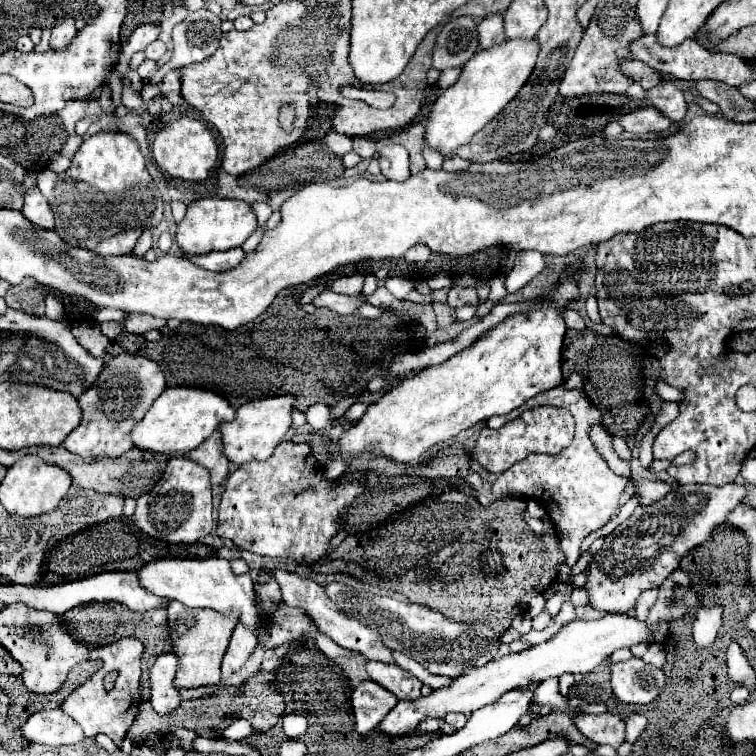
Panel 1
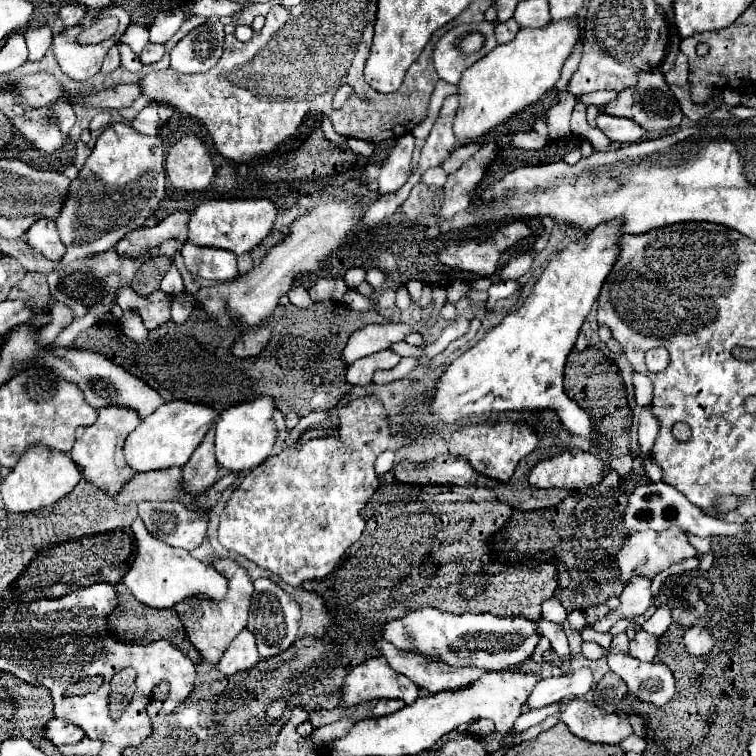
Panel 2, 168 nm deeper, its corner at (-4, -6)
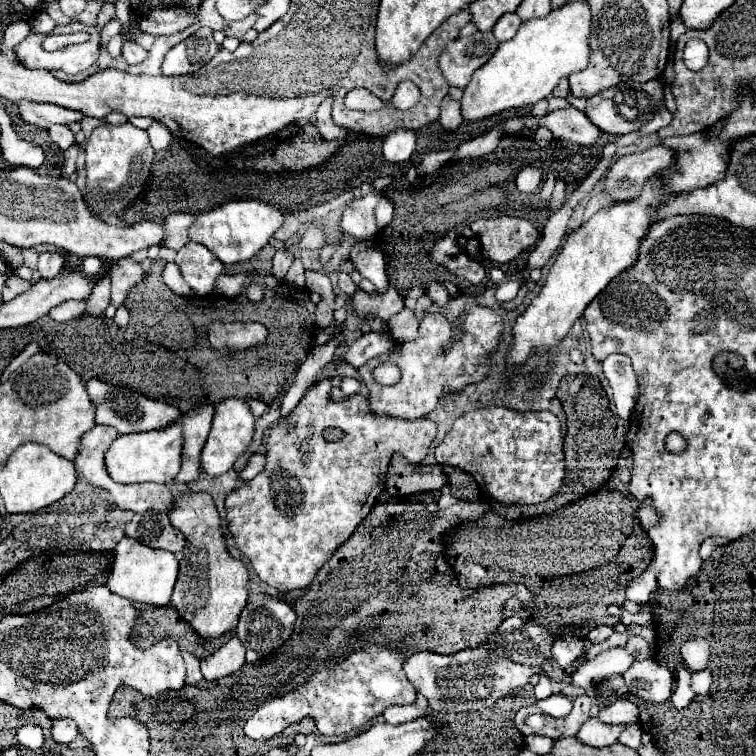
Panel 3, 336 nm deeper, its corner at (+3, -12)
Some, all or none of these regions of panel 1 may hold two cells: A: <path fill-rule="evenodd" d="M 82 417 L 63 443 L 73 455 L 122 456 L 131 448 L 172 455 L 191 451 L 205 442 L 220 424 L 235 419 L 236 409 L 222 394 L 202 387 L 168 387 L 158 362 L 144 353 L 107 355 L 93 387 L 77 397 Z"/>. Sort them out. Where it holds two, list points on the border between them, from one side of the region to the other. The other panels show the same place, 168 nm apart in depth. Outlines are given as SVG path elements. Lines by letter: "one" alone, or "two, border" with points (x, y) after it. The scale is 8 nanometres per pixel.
A: two, border (167, 386), (152, 402), (144, 416), (131, 429), (130, 436), (134, 446)

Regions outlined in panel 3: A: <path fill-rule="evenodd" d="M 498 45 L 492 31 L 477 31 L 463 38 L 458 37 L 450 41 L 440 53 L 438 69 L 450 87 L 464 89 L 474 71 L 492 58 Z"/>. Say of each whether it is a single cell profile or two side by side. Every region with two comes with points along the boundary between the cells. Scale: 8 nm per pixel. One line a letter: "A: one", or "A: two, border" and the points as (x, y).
A: one

